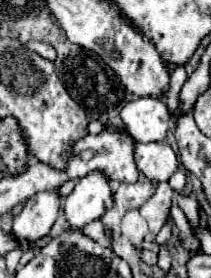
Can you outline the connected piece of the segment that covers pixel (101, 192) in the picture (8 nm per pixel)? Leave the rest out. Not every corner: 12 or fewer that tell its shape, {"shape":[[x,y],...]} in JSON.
{"shape":[[106,178],[78,180],[64,204],[72,230],[98,220],[112,206]]}

